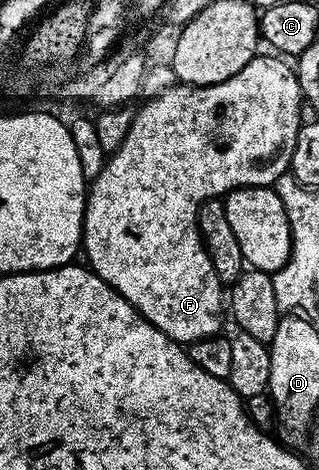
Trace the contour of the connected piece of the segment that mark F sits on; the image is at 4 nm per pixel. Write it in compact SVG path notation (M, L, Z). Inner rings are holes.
M257 54L252 61L238 74L226 78L226 82L207 84L197 88L190 84L177 83L176 88L168 88L165 92L157 94L153 100L148 100L136 112L124 141L116 148L116 153L109 155L104 161L104 168L96 176L91 177L90 187L86 192L86 203L84 205L84 234L82 237L82 256L85 256L87 267L98 274L109 284L115 292L126 302L136 307L141 316L146 317L162 334L166 334L178 344L190 345L202 338L210 338L221 331L220 323L224 316L220 311L225 311L226 296L222 291L222 285L218 274L214 274L212 260L208 257L208 251L204 249L204 242L200 238L200 227L196 219L200 217L200 207L207 200L223 198L235 188L263 188L275 185L278 177L289 171L294 154L294 142L298 138L298 130L302 123L300 117L300 104L302 108L302 93L300 91L300 78L295 67L292 68L287 59L276 54Z

